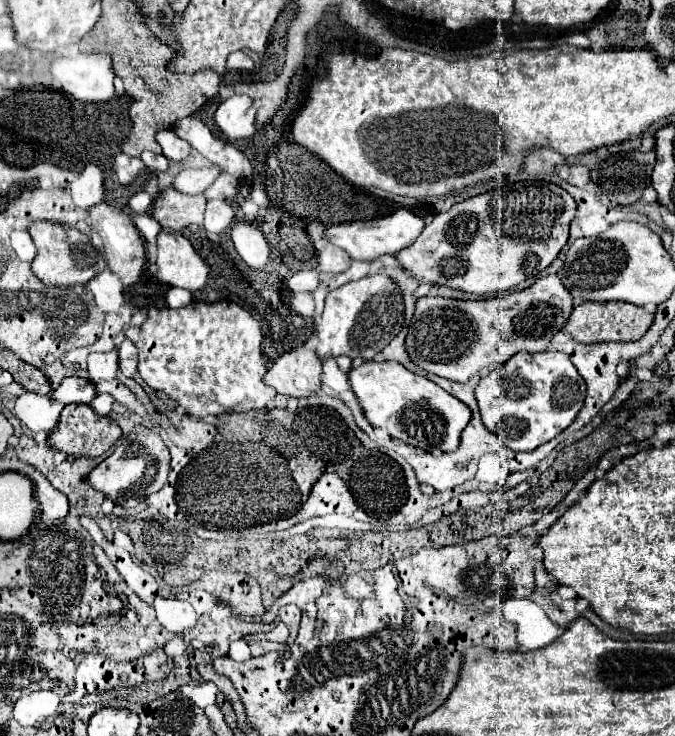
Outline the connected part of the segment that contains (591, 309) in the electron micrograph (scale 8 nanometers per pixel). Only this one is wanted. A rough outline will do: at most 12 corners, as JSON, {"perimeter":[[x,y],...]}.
{"perimeter":[[582,302],[564,330],[582,344],[634,342],[654,314],[628,302]]}

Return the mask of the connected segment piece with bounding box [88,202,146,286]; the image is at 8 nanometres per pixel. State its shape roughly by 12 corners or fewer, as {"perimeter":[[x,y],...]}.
{"perimeter":[[102,202],[88,224],[108,268],[126,286],[140,280],[146,252],[126,212]]}

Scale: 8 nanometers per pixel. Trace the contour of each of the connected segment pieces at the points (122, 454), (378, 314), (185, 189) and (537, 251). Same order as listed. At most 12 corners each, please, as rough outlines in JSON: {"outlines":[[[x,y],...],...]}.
{"outlines":[[[136,426],[88,474],[128,510],[166,484],[170,452]],[[382,274],[326,296],[320,360],[372,360],[400,332],[404,304]],[[186,168],[172,188],[190,196],[202,194],[222,170]],[[516,182],[436,214],[394,258],[420,282],[508,292],[548,268],[576,202]]]}

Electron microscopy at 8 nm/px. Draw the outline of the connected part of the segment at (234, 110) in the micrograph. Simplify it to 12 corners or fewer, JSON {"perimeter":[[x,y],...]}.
{"perimeter":[[230,96],[216,110],[228,138],[254,134],[252,100]]}

